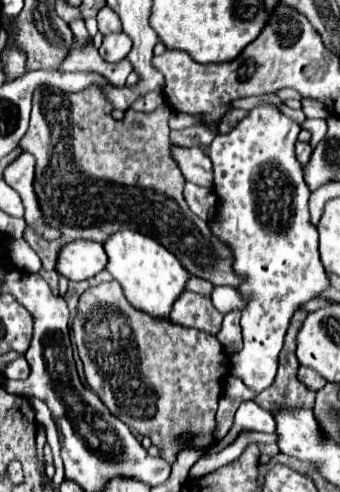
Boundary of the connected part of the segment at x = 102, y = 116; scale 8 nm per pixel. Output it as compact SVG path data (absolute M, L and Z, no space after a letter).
M39 86L33 92L33 110L27 134L21 138L21 150L31 152L37 160L35 168L35 190L39 204L45 212L45 218L51 226L59 228L63 236L55 242L45 242L33 230L25 230L25 240L37 252L45 270L53 270L57 264L59 248L73 240L93 240L105 244L105 240L121 230L129 228L135 232L143 232L145 236L163 244L169 252L173 252L179 262L199 278L209 280L215 286L235 286L239 278L231 272L231 252L211 236L207 222L193 216L183 198L185 178L177 170L177 164L169 158L169 126L167 120L171 116L169 106L159 106L155 112L143 114L135 110L127 110L123 120L111 118L113 106L101 96L99 88L89 88L77 94L65 94L57 88Z

